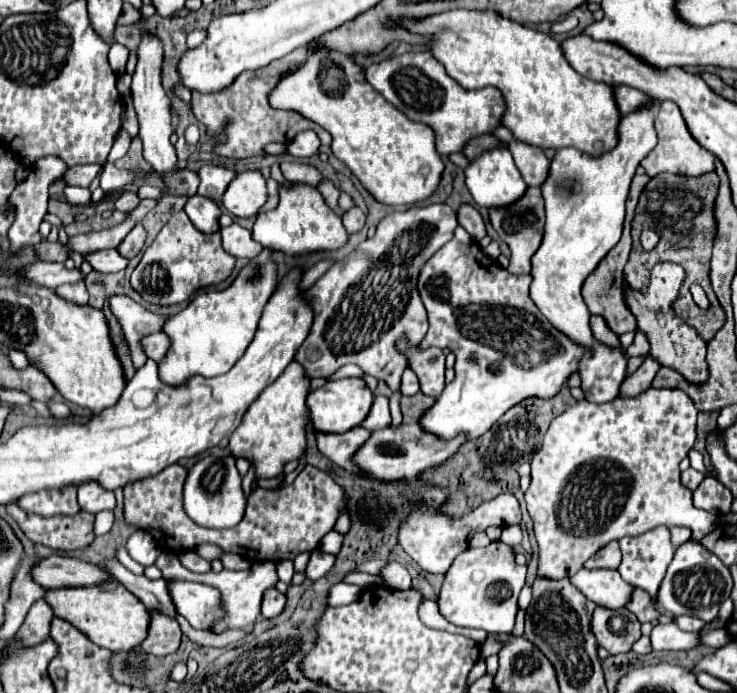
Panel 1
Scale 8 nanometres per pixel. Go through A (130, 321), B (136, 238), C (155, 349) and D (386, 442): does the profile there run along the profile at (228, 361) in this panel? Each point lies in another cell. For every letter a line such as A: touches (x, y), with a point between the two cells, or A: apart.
A: touches (164, 323)
B: apart
C: touches (169, 344)
D: apart

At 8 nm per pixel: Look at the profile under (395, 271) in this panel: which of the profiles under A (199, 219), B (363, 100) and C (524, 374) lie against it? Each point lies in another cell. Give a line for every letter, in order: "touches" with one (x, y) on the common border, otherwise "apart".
A: apart
B: touches (414, 205)
C: touches (417, 282)

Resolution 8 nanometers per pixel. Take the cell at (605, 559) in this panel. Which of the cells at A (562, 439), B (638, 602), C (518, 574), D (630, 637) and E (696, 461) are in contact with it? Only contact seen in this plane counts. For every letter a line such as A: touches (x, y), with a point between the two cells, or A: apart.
A: touches (598, 549)
B: apart
C: apart
D: apart
E: apart

